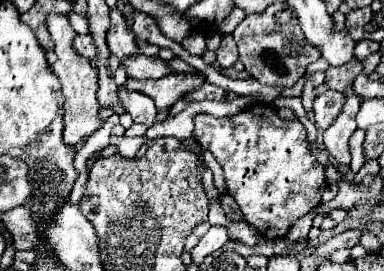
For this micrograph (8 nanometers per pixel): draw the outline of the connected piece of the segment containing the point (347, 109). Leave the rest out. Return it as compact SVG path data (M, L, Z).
M352 88L344 90L344 94L346 94L346 102L344 102L342 114L338 114L338 118L330 124L330 128L326 128L324 144L326 144L326 150L334 156L334 160L340 166L350 166L348 140L356 130L356 114L362 98L358 98L358 94L354 94Z

